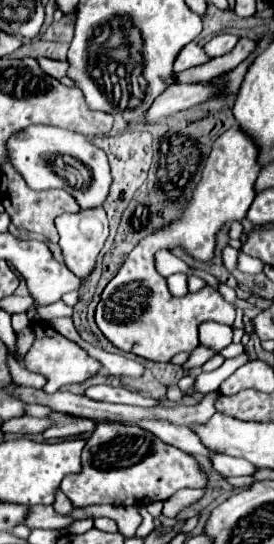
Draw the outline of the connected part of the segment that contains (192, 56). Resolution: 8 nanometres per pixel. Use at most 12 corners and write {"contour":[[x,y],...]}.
{"contour":[[197,42],[181,48],[173,70],[187,70],[207,62],[209,56]]}

